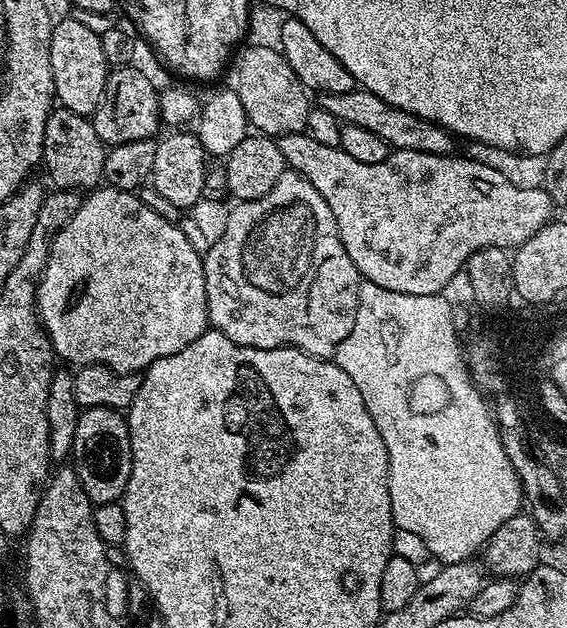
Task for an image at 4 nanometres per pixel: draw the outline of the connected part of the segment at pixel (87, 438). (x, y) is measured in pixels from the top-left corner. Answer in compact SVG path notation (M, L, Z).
M86 407L79 417L79 425L75 425L75 441L71 466L78 475L79 484L83 493L91 503L116 503L122 498L127 489L127 481L131 477L131 433L129 432L128 418L115 407Z

